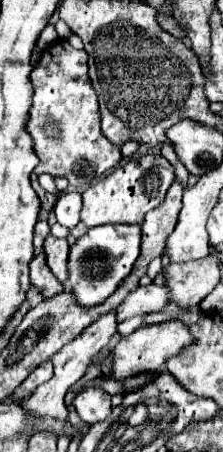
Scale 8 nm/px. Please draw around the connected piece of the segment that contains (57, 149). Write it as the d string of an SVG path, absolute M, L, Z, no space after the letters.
M58 40L44 50L38 66L30 74L34 84L34 102L30 108L28 132L34 138L34 152L40 158L34 172L64 176L76 188L96 182L122 160L120 148L114 148L114 144L110 144L110 140L100 132L98 98L92 88L86 62L86 50L76 50L66 40Z

